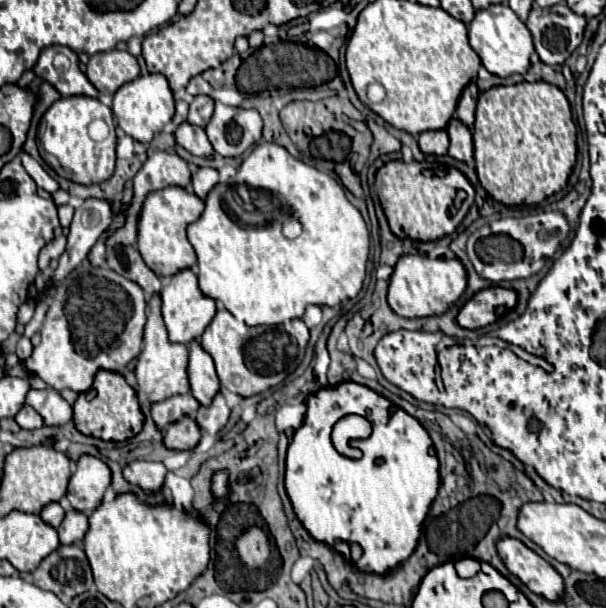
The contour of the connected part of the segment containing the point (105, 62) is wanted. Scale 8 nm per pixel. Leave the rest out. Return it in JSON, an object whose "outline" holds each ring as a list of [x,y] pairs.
{"outline":[[[109,50],[89,58],[87,78],[105,96],[113,96],[119,86],[139,76],[139,64],[127,50]]]}

